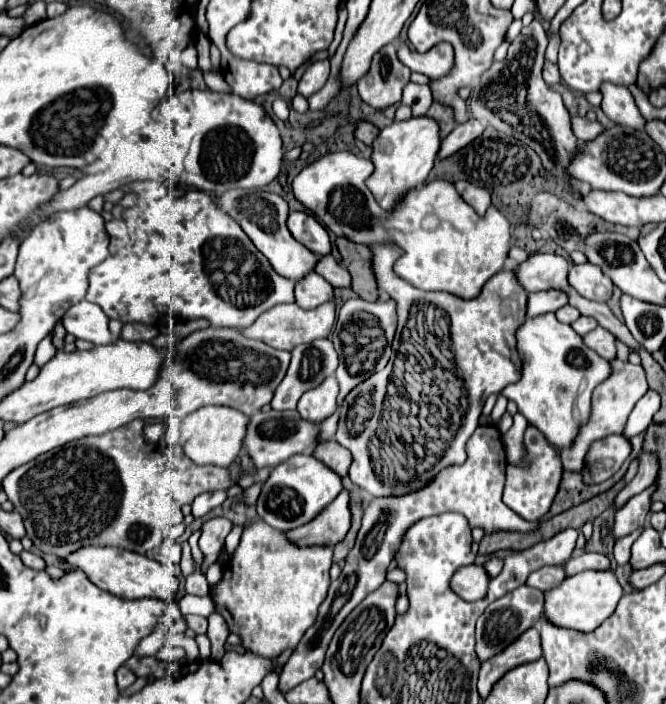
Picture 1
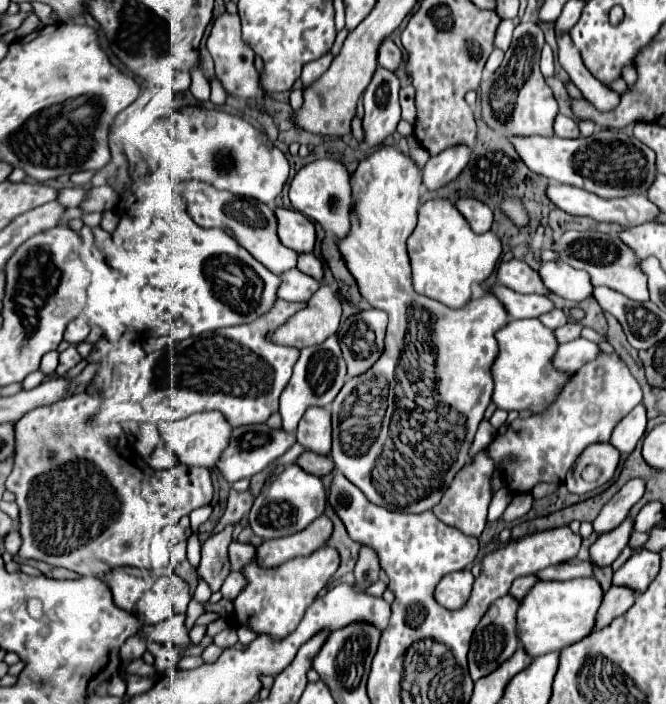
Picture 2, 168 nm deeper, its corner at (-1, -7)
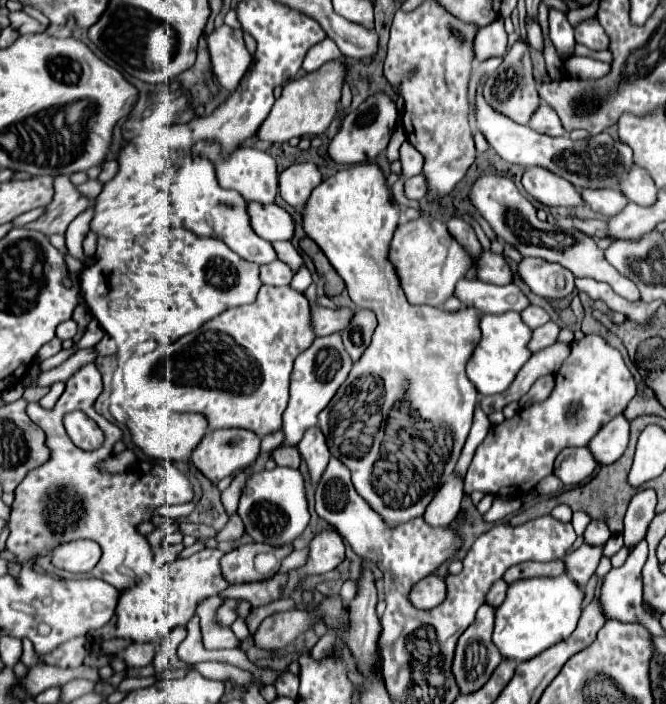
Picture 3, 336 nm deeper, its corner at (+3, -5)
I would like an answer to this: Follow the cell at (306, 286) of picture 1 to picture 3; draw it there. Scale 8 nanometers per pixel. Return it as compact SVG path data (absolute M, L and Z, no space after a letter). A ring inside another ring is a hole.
M277 260L277 262L263 264L259 278L263 284L269 284L269 286L287 286L293 278L293 270L281 260Z

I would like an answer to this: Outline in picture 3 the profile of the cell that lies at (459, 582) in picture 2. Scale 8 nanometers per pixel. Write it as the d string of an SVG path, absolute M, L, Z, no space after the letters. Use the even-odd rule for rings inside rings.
M425 576L409 592L411 604L419 610L431 610L439 606L445 600L445 596L447 596L447 588L441 576Z

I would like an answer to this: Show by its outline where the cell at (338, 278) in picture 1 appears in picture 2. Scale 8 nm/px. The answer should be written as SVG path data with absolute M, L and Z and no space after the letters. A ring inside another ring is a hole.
M299 254L299 260L297 260L297 268L309 276L313 276L315 280L323 282L323 262L319 258L315 258L313 254Z

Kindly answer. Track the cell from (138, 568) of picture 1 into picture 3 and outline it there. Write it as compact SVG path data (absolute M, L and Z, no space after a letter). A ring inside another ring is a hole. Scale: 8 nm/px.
M205 548L185 560L173 560L159 574L147 576L139 582L139 586L121 592L115 610L117 626L113 638L125 638L131 642L163 642L169 638L173 628L187 626L187 622L195 616L199 602L221 594L227 588L219 568L221 556L223 552Z

